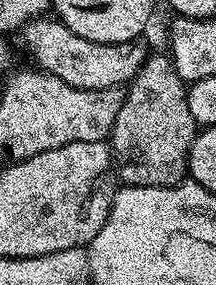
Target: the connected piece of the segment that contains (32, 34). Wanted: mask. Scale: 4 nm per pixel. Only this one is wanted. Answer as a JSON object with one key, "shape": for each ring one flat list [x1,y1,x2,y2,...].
{"shape":[[34,18,19,29,25,52,40,71,83,90,121,88,128,86,139,74,151,48,145,38,131,38,127,42,91,42,75,34,56,18]]}

